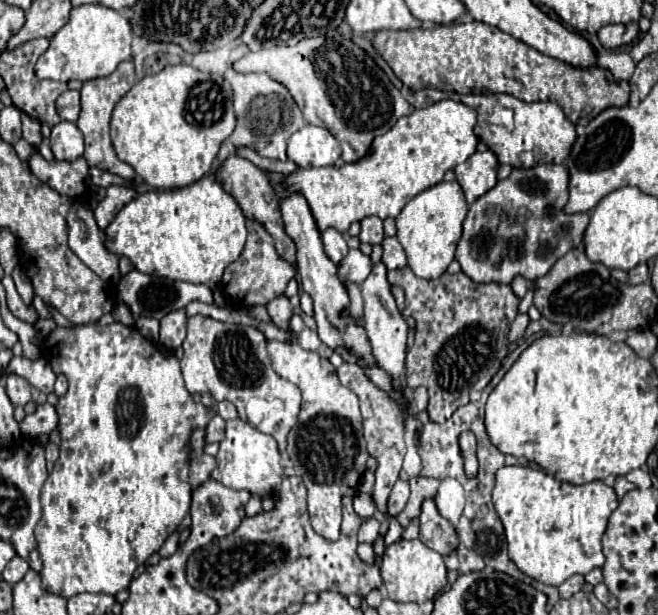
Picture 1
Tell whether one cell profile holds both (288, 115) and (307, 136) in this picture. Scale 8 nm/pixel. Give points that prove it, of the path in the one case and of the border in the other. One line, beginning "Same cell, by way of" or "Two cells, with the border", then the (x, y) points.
Two cells, with the border (287, 160), (287, 144), (290, 140), (290, 137), (292, 137), (294, 133), (297, 133), (300, 129), (302, 129), (302, 127), (305, 127), (307, 124)

